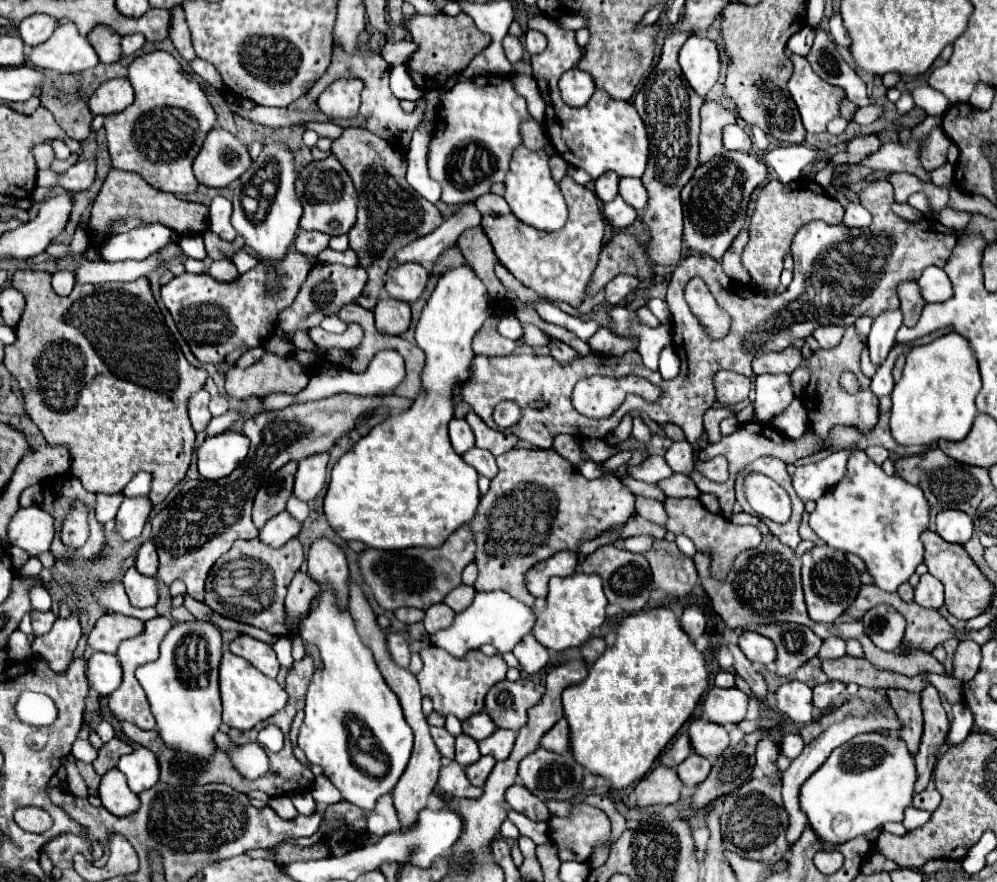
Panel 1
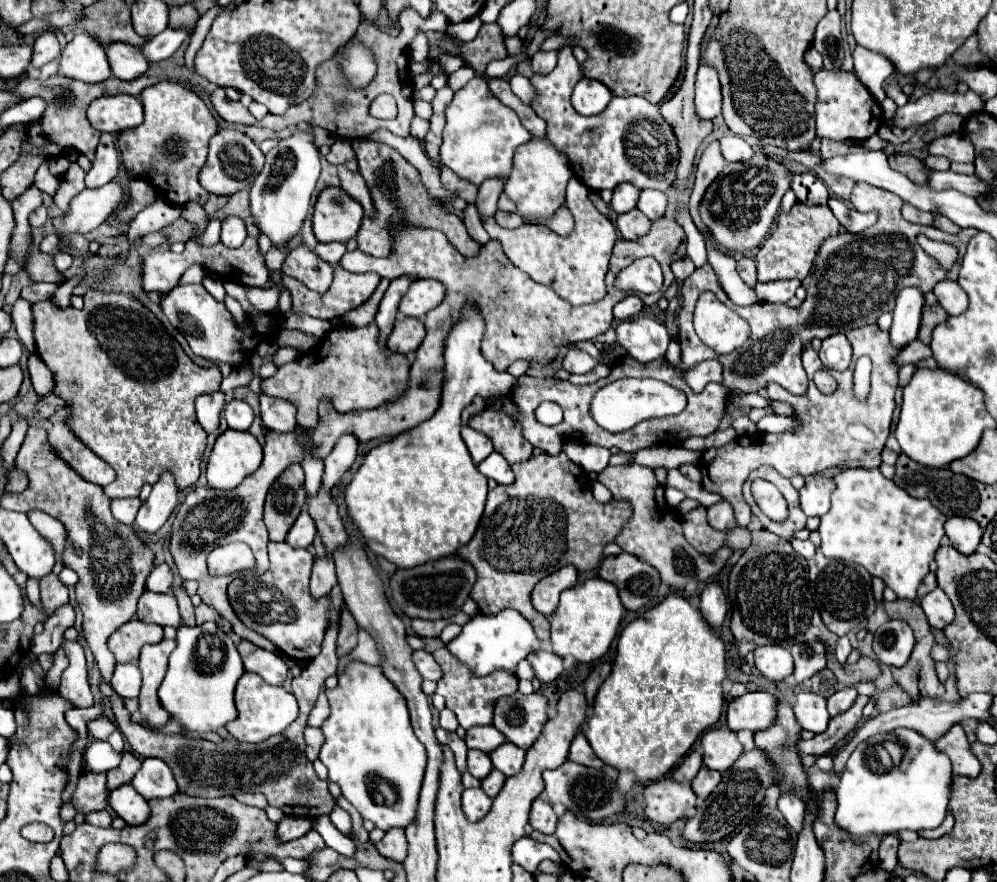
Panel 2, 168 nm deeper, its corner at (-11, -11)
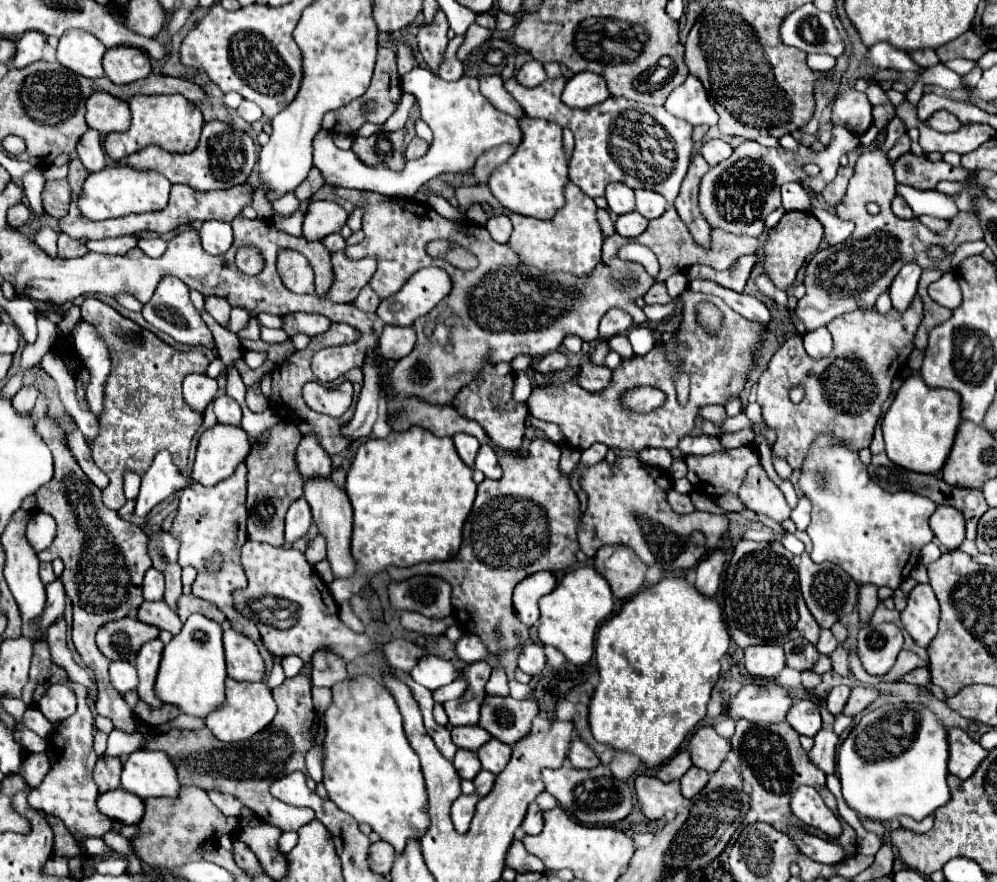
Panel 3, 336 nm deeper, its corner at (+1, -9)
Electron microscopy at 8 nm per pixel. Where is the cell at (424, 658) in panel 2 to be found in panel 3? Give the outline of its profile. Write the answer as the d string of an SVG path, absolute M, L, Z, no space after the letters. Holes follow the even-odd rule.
M433 654L421 658L421 662L411 670L411 678L433 692L445 684L451 684L457 676L459 674L451 662Z

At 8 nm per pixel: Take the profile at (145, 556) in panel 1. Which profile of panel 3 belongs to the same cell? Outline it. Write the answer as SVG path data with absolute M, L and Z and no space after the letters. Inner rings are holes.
M155 568L147 570L145 580L143 580L143 598L145 600L163 600L163 592L165 592L163 574Z

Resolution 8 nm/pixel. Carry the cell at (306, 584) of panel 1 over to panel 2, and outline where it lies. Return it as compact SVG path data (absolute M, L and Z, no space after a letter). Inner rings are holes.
M325 556L317 558L313 562L313 574L311 574L311 586L309 586L313 600L319 600L325 594L329 594L335 584L337 584L335 564L331 560L327 560Z

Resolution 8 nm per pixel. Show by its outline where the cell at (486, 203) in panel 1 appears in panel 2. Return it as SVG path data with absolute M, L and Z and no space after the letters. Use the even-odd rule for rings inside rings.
M497 210L495 220L503 228L517 228L517 226L523 224L523 218L517 212L501 212L501 210Z

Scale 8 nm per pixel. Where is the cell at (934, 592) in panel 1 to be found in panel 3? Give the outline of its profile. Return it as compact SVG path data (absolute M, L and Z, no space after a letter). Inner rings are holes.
M919 584L911 590L901 622L917 646L927 648L931 644L939 624L939 602L929 584Z

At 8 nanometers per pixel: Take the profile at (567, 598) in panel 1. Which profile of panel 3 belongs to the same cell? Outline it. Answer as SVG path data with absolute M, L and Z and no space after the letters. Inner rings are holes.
M583 566L567 572L557 588L539 600L539 610L539 640L545 646L561 650L571 664L587 664L593 656L595 628L613 612L613 592L607 586L607 580L593 566Z

